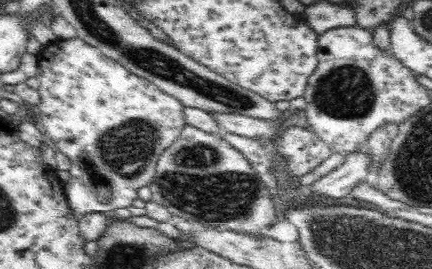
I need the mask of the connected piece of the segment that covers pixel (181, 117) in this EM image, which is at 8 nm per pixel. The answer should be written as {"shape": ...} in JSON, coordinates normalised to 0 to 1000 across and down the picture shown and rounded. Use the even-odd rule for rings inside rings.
{"shape":[[[183,138],[137,141],[100,171],[83,201],[83,223],[83,290],[95,309],[83,420],[95,435],[106,517],[167,602],[160,632],[164,669],[146,684],[160,773],[178,810],[194,810],[201,796],[220,792],[259,803],[264,781],[308,766],[317,714],[336,691],[345,695],[359,669],[368,580],[419,506],[435,465],[431,394]]]}

